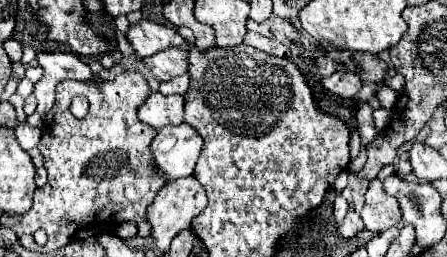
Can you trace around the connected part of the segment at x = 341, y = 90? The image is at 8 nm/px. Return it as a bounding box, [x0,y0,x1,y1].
[322,72,362,100]

